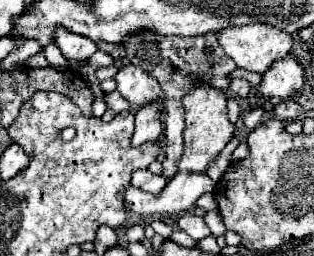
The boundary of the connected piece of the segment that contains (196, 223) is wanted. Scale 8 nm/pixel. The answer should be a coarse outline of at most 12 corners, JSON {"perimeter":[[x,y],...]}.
{"perimeter":[[193,213],[179,217],[177,227],[193,239],[211,235],[205,219]]}

